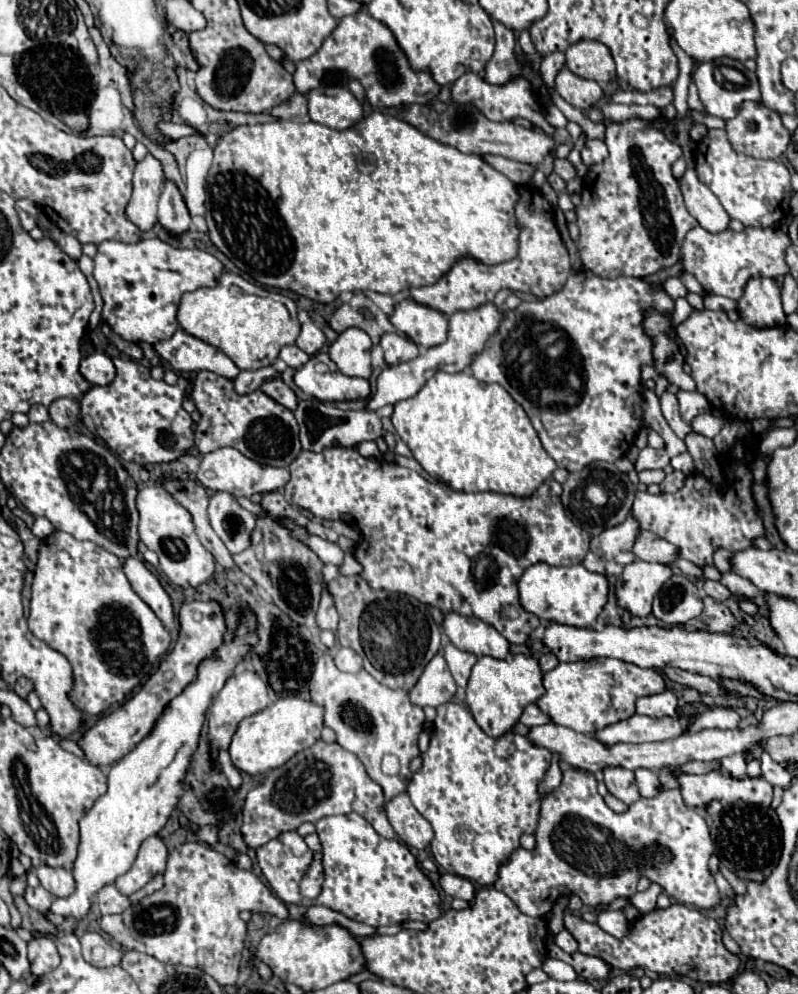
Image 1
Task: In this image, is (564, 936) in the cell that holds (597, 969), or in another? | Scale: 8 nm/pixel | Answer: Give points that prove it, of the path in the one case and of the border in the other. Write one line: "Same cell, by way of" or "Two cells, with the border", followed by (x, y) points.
Two cells, with the border (552, 940), (566, 953), (577, 953), (577, 951), (579, 950)

